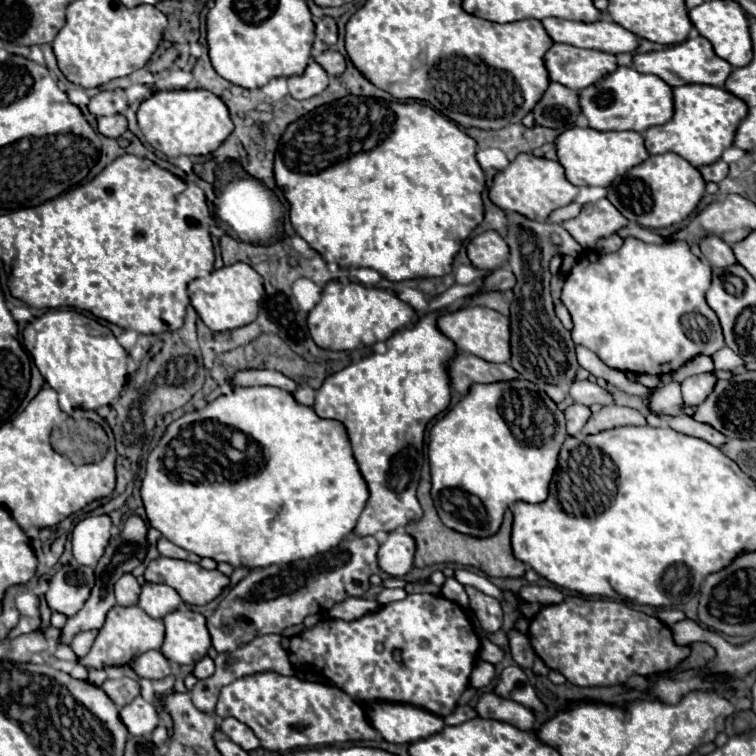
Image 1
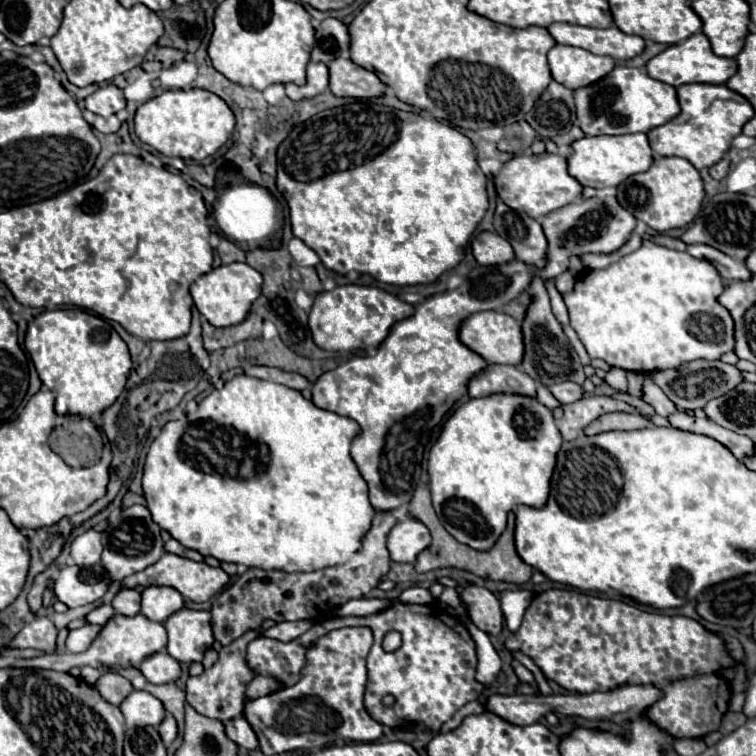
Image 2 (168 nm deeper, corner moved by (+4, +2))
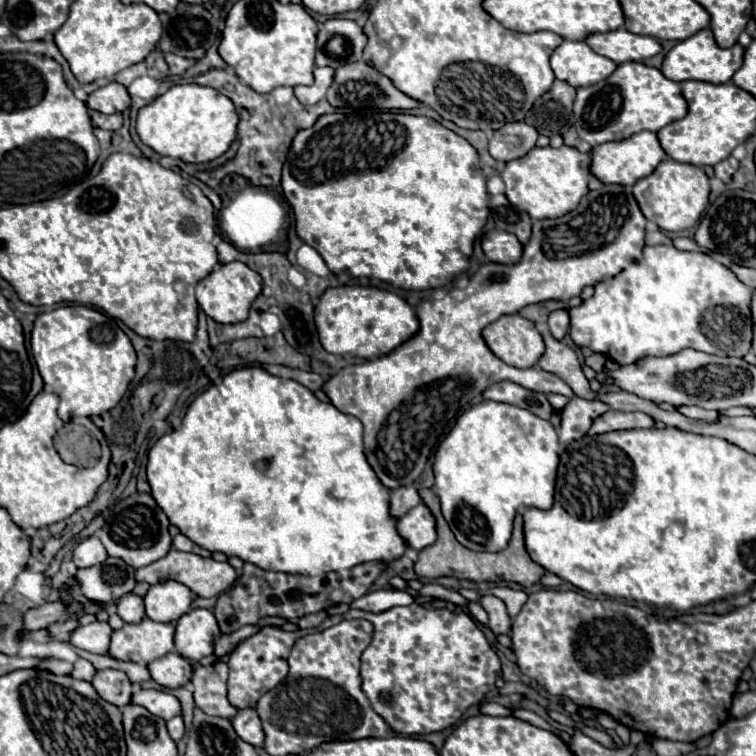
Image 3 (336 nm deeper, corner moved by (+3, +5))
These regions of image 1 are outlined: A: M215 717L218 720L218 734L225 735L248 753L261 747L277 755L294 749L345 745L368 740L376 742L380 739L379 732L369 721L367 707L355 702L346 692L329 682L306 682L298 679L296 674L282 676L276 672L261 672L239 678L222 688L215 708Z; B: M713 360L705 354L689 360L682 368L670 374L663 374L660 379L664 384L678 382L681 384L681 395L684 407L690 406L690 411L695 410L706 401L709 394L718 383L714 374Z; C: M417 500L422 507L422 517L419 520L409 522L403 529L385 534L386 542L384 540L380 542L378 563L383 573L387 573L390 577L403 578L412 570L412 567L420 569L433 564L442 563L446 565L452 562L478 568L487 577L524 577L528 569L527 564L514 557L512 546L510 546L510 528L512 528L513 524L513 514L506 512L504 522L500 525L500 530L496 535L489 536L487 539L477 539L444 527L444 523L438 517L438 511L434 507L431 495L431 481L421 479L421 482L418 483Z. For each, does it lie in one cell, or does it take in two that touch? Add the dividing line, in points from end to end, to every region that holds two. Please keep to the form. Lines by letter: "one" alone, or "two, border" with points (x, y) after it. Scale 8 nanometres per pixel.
A: two, border (218, 720), (230, 716), (242, 721), (251, 730), (261, 746)
B: two, border (711, 372), (704, 371), (696, 375), (687, 376), (681, 383)
C: two, border (404, 528), (415, 542), (414, 566)

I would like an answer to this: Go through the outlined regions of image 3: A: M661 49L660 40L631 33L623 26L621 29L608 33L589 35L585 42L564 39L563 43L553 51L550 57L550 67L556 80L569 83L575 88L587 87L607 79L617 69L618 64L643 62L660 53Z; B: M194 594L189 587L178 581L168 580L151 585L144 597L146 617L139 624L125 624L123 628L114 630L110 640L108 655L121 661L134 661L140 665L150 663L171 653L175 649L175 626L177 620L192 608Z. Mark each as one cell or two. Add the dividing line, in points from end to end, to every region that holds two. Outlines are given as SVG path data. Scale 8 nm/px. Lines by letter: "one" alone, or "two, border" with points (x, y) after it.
A: two, border (584, 42), (596, 52), (610, 58), (617, 64)
B: two, border (146, 617), (158, 622), (171, 622), (173, 624)

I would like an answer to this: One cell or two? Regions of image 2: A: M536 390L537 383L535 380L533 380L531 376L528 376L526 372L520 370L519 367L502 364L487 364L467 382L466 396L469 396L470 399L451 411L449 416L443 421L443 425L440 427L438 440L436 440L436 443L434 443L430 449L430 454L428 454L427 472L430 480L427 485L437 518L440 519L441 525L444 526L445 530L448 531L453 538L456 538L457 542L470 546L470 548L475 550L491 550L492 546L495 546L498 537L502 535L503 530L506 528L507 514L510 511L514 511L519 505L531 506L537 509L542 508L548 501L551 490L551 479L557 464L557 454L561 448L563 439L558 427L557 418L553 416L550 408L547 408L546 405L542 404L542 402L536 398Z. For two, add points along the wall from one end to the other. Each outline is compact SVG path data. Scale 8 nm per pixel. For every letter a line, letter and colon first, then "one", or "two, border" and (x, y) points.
A: two, border (535, 397), (522, 393), (499, 392), (470, 398)

